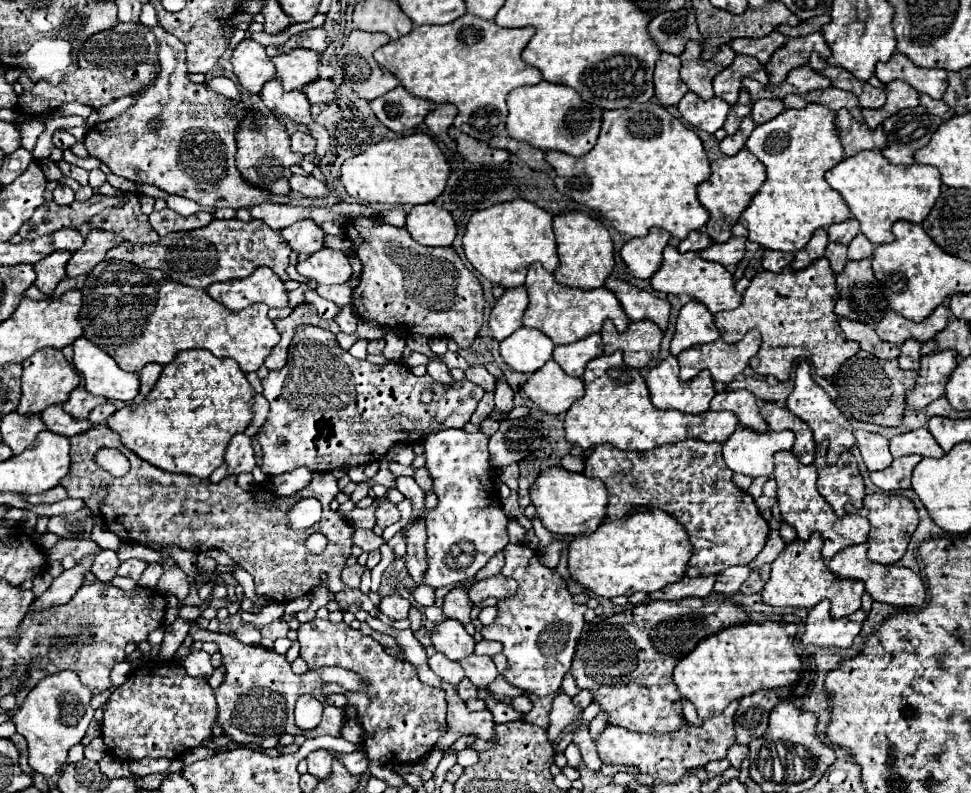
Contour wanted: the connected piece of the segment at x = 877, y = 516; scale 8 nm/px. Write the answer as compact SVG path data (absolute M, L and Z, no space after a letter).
M871 494L865 496L865 504L861 510L855 510L853 506L847 506L847 512L855 514L859 512L861 516L869 518L871 522L871 532L869 532L869 560L877 562L877 564L895 564L903 558L909 538L915 532L917 524L919 524L919 516L917 516L917 508L913 506L913 502L905 496L895 496L895 494Z

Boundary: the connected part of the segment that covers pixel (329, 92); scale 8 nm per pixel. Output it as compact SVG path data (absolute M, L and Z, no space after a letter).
M323 78L313 82L313 84L303 86L303 92L307 94L311 104L329 104L329 102L335 102L339 98L335 84L331 80L323 80Z

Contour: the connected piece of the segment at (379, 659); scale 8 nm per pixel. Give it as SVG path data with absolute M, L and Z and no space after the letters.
M313 618L301 624L297 632L297 640L301 644L299 656L307 662L309 670L323 666L341 666L357 672L361 680L365 680L365 687L359 692L342 689L341 692L357 710L359 722L365 728L363 744L369 760L405 764L419 762L427 752L431 752L431 748L447 730L447 702L441 688L423 684L417 678L413 664L389 656L377 640L363 636L359 630L349 628L345 622L333 624L329 620Z

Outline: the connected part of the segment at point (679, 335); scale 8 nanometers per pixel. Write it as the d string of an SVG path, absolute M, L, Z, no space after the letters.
M689 300L677 318L677 330L671 342L671 354L677 356L685 348L701 342L713 342L719 338L719 330L713 322L713 314L707 310L705 304L697 300Z

